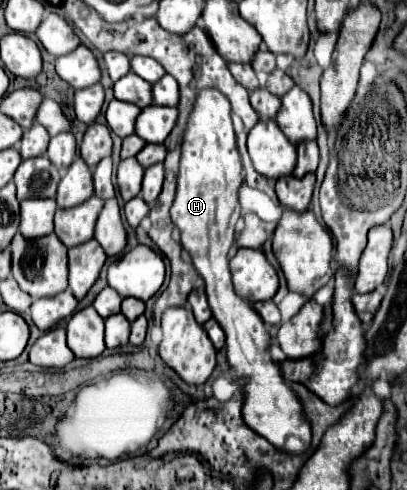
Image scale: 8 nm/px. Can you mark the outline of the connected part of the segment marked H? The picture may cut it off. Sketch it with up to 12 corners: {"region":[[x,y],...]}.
{"region":[[198,95],[170,209],[206,281],[242,417],[286,453],[310,445],[268,331],[228,269],[242,163],[230,101]]}

